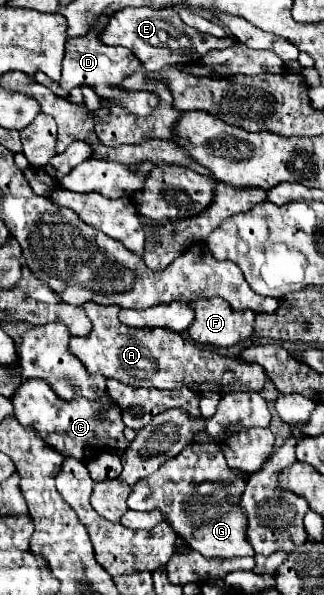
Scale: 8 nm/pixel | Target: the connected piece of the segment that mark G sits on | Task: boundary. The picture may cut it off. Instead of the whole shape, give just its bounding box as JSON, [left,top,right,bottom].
[127,443,255,559]

